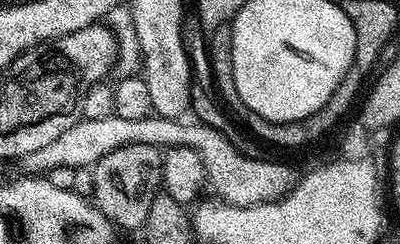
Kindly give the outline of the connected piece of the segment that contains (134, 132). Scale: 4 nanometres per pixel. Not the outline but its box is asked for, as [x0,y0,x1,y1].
[23,114,295,206]

